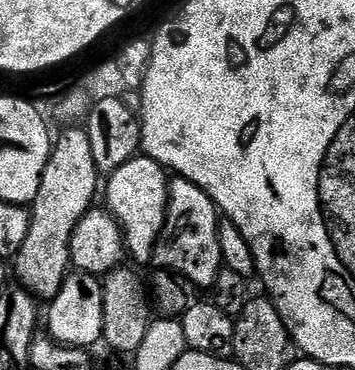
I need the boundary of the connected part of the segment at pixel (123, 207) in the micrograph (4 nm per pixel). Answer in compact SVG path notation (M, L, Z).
M138 154L123 162L119 170L108 173L106 180L109 181L106 184L104 181L103 204L119 222L121 233L125 235L125 250L130 261L133 259L137 264L154 263L153 255L167 218L170 179L170 173L162 164L150 156Z

